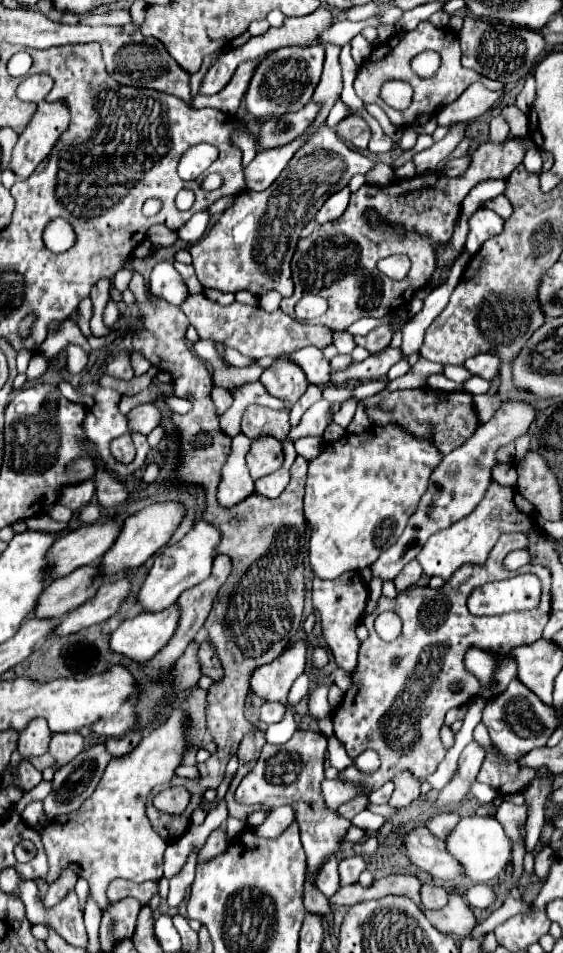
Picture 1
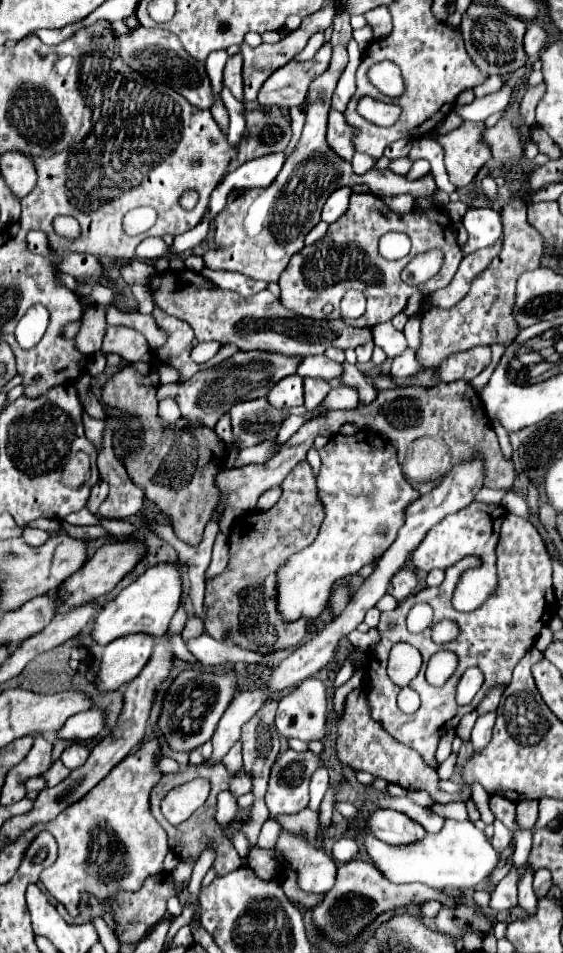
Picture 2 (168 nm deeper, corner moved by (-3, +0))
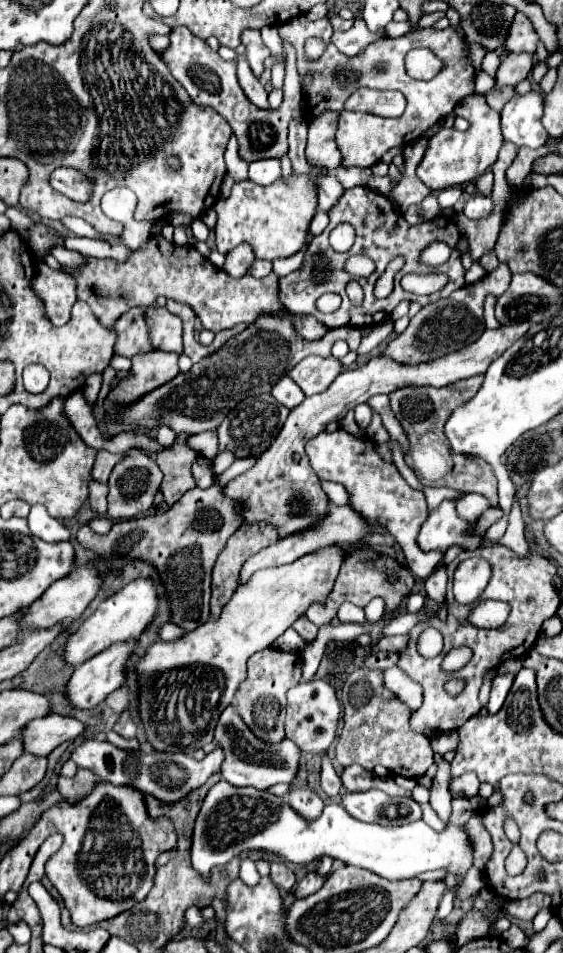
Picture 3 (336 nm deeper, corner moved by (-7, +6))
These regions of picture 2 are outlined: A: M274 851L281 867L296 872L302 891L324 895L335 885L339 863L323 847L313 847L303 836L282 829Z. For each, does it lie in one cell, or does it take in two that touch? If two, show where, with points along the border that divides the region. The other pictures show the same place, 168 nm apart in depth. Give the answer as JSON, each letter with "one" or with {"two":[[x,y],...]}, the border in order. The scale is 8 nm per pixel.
{"A":"one"}

